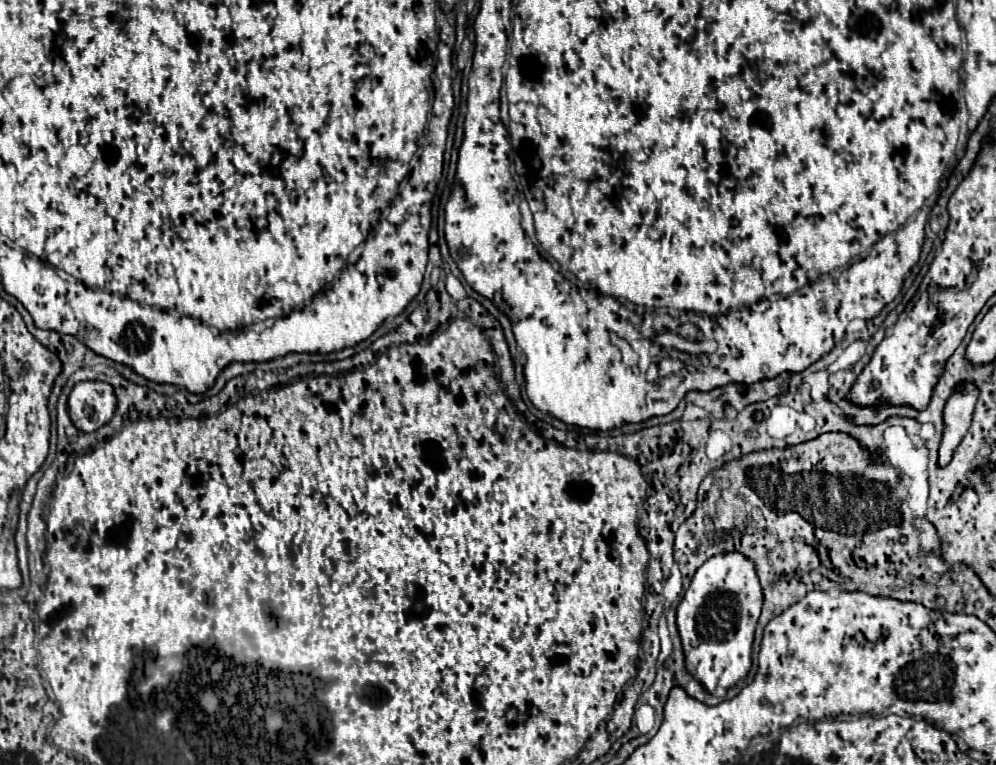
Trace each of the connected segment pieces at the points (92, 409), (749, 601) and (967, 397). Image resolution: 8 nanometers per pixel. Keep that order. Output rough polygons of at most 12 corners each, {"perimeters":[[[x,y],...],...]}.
{"perimeters":[[[78,382],[68,398],[72,424],[94,432],[112,420],[106,382]],[[738,554],[706,560],[676,626],[710,694],[752,668],[762,588]],[[964,382],[944,406],[938,466],[950,464],[966,436],[978,386]]]}

